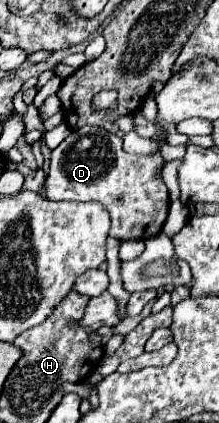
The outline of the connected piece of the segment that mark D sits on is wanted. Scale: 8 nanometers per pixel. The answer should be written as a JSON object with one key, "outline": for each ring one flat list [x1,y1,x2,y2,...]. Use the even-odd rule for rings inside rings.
{"outline":[[83,126,71,132,65,142,53,150,45,180,47,198,101,202,111,214,109,236,117,240,147,240,163,228,169,210,167,186,155,178,161,162,159,152,151,156,127,154,121,148,119,136,95,126]]}

